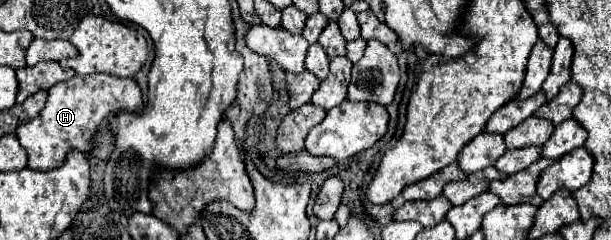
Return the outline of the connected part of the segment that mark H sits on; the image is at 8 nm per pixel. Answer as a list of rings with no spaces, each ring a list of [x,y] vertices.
[[[104,73],[86,77],[76,75],[48,89],[46,107],[40,111],[36,119],[20,125],[16,129],[16,137],[28,153],[28,167],[34,171],[50,171],[62,165],[70,149],[88,153],[92,147],[92,135],[104,119],[120,111],[140,111],[142,107],[142,91],[134,79],[120,79]]]

